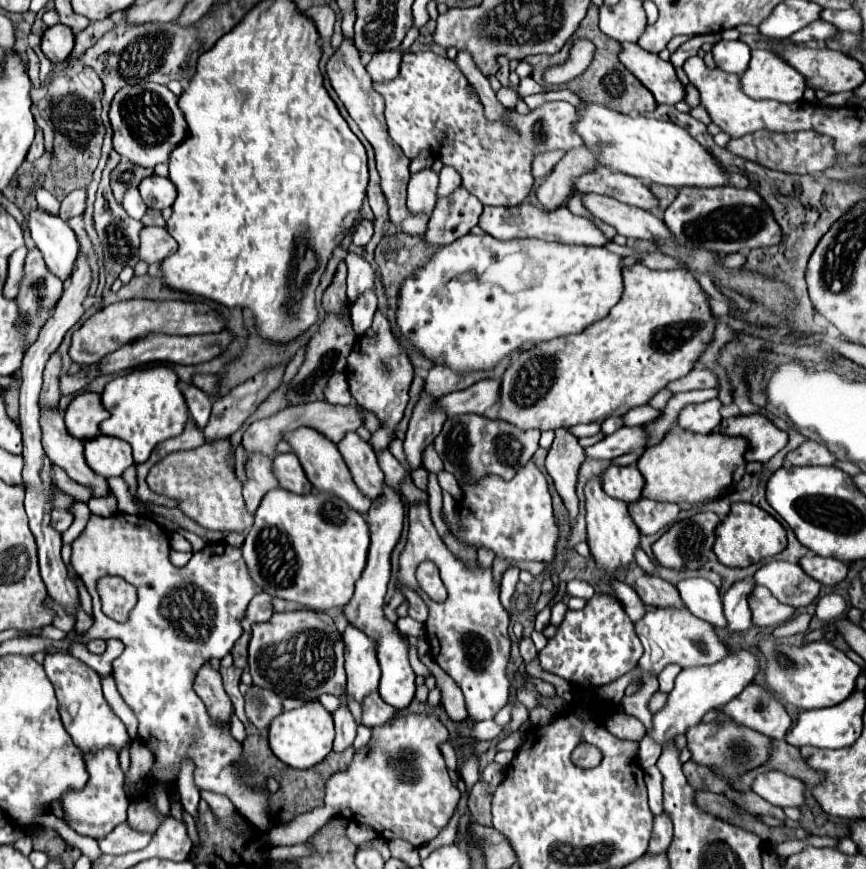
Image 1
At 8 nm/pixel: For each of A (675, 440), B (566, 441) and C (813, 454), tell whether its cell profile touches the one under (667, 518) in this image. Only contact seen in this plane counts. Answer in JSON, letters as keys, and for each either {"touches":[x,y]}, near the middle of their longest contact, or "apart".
{"A":{"touches":[662,501]},"B":"apart","C":"apart"}

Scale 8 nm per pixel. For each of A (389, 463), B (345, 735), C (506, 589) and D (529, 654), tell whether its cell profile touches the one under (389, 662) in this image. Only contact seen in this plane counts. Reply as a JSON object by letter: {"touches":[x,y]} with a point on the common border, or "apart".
{"A":{"touches":[392,488]},"B":"apart","C":"apart","D":"apart"}

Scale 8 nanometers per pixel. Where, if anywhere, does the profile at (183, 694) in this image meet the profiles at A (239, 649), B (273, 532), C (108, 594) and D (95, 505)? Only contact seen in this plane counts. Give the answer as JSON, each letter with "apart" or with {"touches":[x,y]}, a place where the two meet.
{"A":{"touches":[235,642]},"B":{"touches":[248,571]},"C":{"touches":[100,597]},"D":{"touches":[104,516]}}

